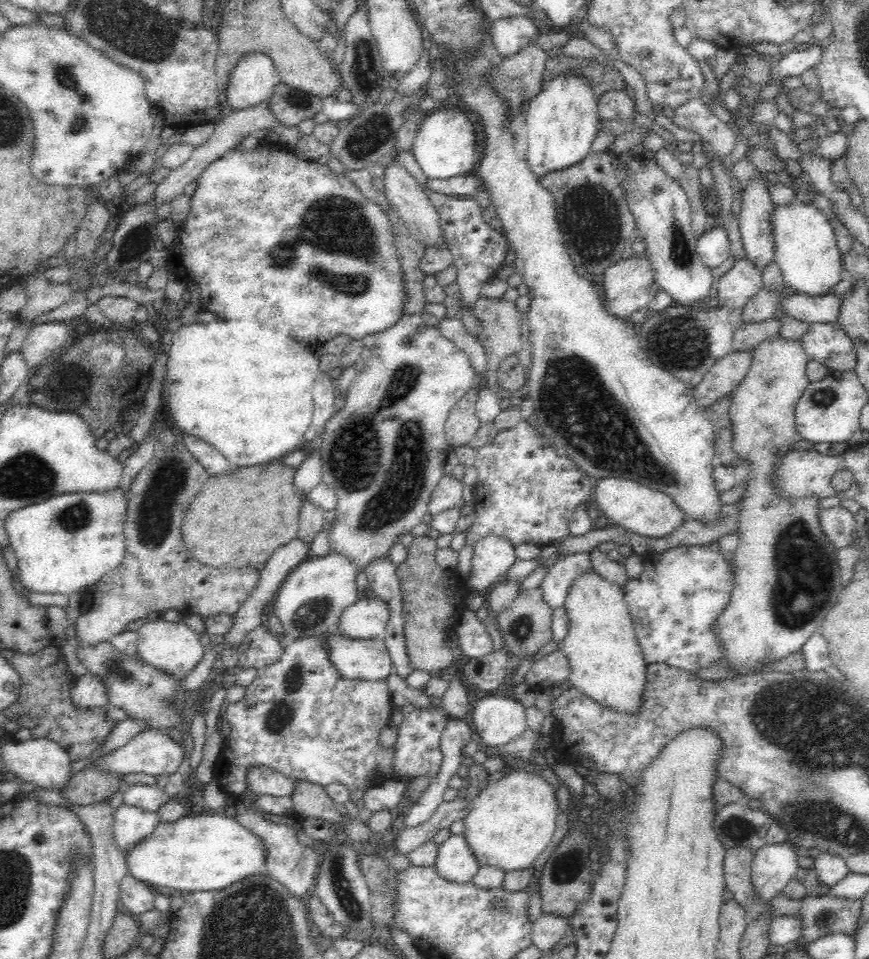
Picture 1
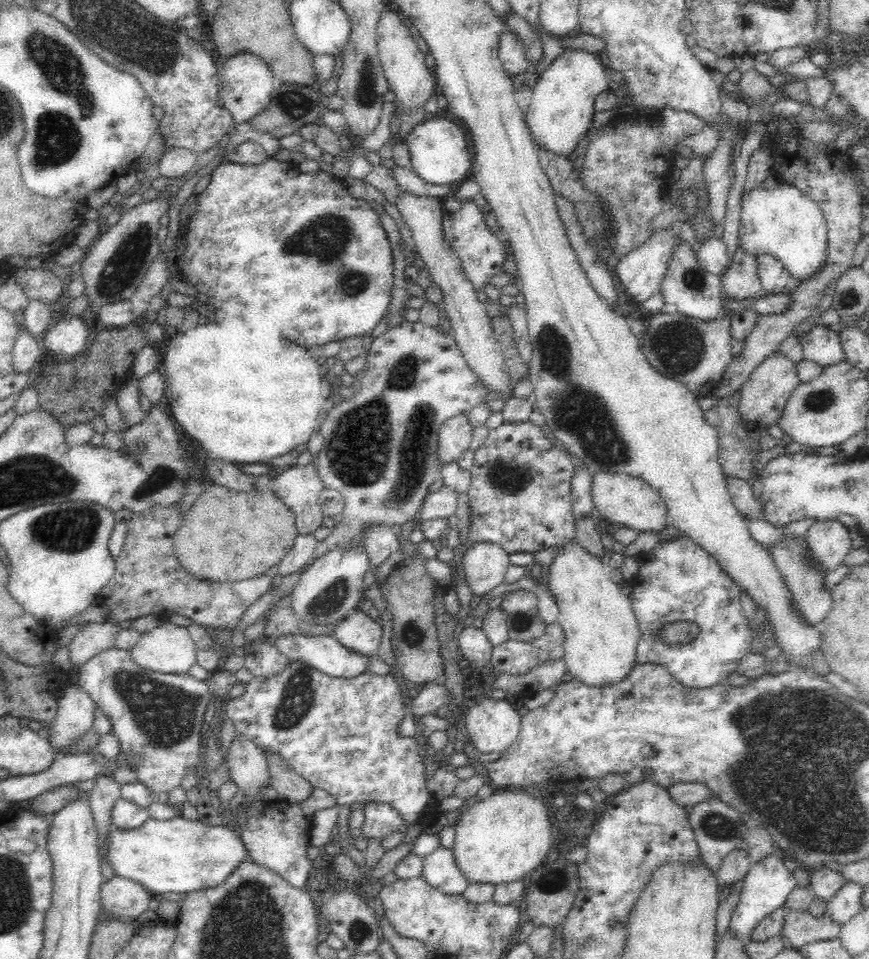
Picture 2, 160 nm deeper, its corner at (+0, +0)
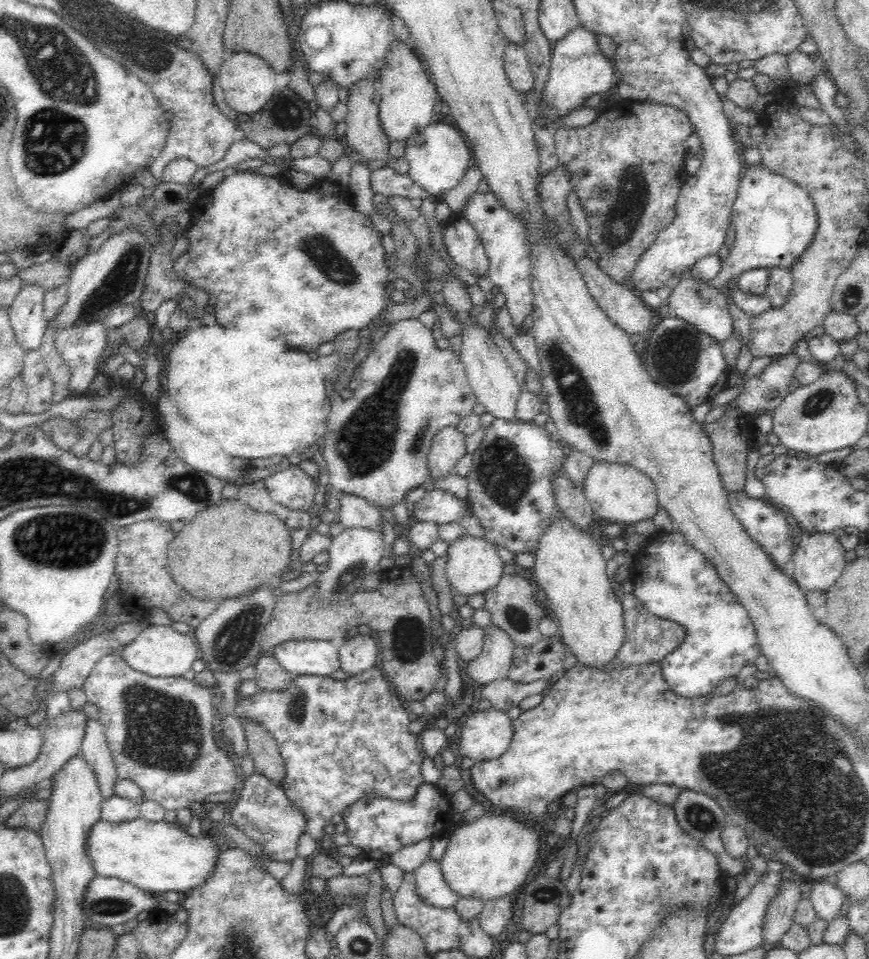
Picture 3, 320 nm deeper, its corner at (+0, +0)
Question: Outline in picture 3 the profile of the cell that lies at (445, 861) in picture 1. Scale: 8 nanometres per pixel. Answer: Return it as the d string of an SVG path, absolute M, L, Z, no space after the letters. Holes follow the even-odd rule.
M428 859L424 864L413 870L415 873L417 896L427 905L433 908L452 908L459 900L447 888L440 871L440 861Z

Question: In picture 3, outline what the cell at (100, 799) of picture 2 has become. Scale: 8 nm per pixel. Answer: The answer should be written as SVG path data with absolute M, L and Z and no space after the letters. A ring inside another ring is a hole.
M88 718L86 720L80 748L84 760L90 764L96 774L102 798L114 795L114 782L119 778L114 770L113 758L108 748L104 727L98 719Z

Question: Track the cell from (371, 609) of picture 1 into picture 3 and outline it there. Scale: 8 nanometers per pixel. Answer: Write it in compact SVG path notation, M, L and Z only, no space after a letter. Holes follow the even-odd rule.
M357 635L338 642L340 671L338 676L351 677L371 669L378 663L379 644L369 635Z

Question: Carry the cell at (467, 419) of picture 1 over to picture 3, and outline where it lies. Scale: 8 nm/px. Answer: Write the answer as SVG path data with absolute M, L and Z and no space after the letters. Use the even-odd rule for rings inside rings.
M456 425L444 428L436 434L427 458L430 482L444 480L454 472L458 460L467 454L465 438L456 429Z

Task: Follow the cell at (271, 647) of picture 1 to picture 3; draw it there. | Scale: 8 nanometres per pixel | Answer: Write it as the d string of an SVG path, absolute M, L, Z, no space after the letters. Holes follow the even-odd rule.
M270 653L259 656L255 665L255 682L259 690L285 691L285 688L294 682L296 676L284 670Z

